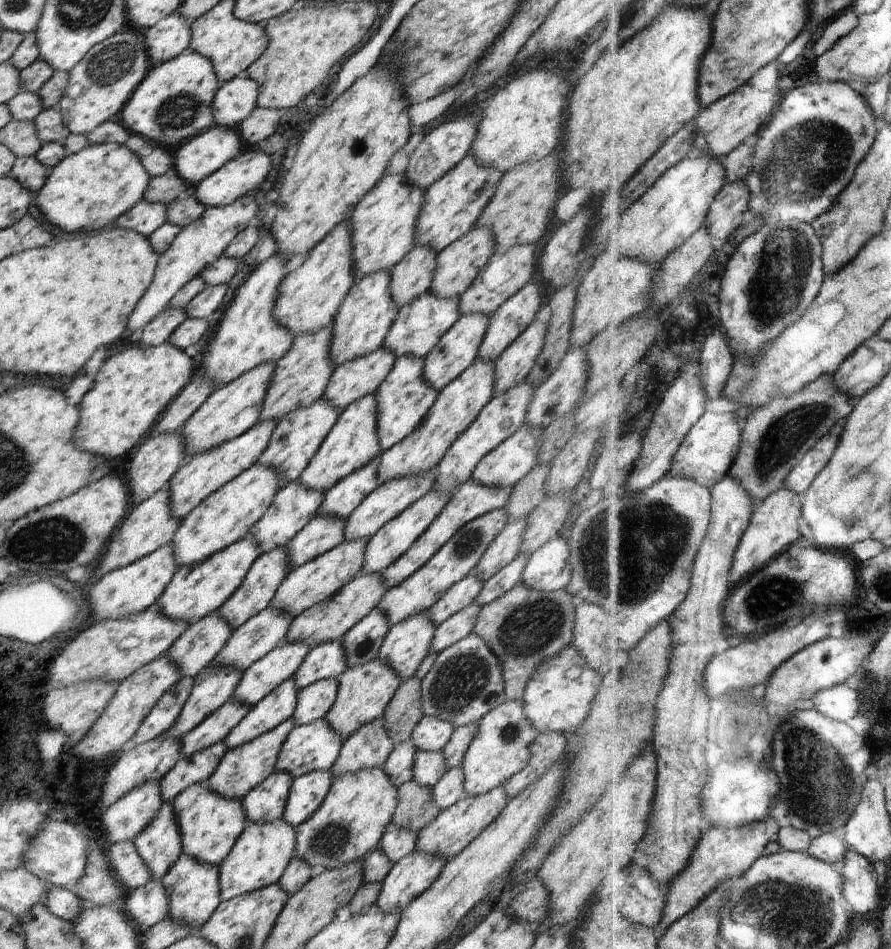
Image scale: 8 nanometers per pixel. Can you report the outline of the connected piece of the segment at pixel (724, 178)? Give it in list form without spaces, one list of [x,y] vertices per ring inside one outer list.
[[[686,158],[673,166],[620,220],[621,231],[614,228],[609,239],[611,256],[626,256],[645,263],[661,265],[676,249],[680,249],[709,220],[714,201],[728,184],[728,170],[721,160]]]

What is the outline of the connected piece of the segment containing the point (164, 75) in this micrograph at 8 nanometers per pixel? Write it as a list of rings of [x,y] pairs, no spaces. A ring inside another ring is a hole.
[[[187,50],[168,62],[150,68],[119,112],[118,119],[132,133],[160,142],[165,147],[178,146],[217,125],[211,104],[219,86],[210,60]]]

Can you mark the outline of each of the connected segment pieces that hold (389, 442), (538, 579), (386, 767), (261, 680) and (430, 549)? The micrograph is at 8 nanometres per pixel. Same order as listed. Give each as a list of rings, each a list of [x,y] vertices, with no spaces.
[[[412,356],[396,358],[392,370],[377,388],[377,437],[382,452],[393,447],[413,430],[416,430],[440,391],[434,390],[423,378],[424,359]]]
[[[556,536],[529,554],[521,580],[537,591],[566,590],[571,581],[569,558],[568,543]]]
[[[411,740],[394,747],[382,766],[382,770],[391,778],[394,786],[413,780],[413,768],[417,748]]]
[[[301,642],[275,646],[243,672],[233,698],[238,703],[253,707],[298,670],[310,649],[307,643]]]
[[[472,478],[458,486],[445,504],[442,512],[432,521],[426,532],[421,534],[420,538],[394,564],[391,564],[380,573],[381,582],[385,584],[386,590],[398,586],[419,568],[422,568],[456,534],[456,531],[460,530],[461,526],[491,510],[504,509],[509,501],[512,489],[513,487],[489,487],[481,485]]]

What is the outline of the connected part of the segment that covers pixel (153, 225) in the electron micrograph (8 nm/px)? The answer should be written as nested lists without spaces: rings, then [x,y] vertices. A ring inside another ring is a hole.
[[[142,198],[115,221],[116,226],[120,228],[130,229],[142,236],[149,237],[157,228],[167,222],[167,205],[151,203]]]

